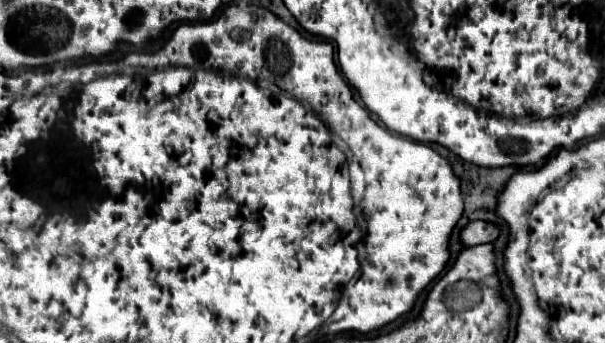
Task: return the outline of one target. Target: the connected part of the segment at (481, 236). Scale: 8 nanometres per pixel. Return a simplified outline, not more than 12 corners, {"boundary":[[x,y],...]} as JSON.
{"boundary":[[483,220],[469,222],[459,238],[463,246],[489,244],[499,228]]}

